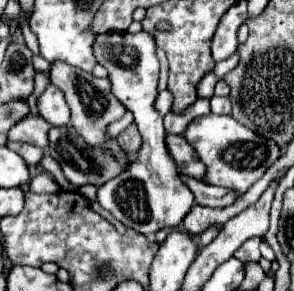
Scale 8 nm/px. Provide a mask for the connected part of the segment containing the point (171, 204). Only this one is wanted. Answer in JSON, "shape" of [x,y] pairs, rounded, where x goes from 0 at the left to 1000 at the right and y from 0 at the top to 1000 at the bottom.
{"shape":[[[493,107],[459,113],[459,120],[446,120],[446,113],[344,113],[323,134],[323,155],[316,155],[316,182],[323,182],[330,216],[344,216],[371,244],[371,278],[384,292],[384,326],[425,361],[425,375],[439,375],[459,395],[459,423],[466,423],[473,457],[486,471],[486,498],[466,519],[466,540],[452,546],[439,581],[418,588],[412,601],[398,601],[391,615],[364,622],[357,636],[344,636],[337,656],[330,656],[330,691],[344,698],[350,718],[364,718],[425,780],[459,787],[486,808],[520,808],[554,780],[588,780],[588,787],[609,780],[622,746],[643,732],[643,718],[663,698],[656,663],[616,622],[616,595],[602,595],[602,574],[588,567],[588,546],[575,546],[575,512],[561,512],[554,409],[520,368],[527,333],[534,333],[534,271],[541,271],[541,210],[534,210],[527,175],[534,175],[534,155],[527,155],[520,127],[507,127],[507,113],[493,113]]]}

